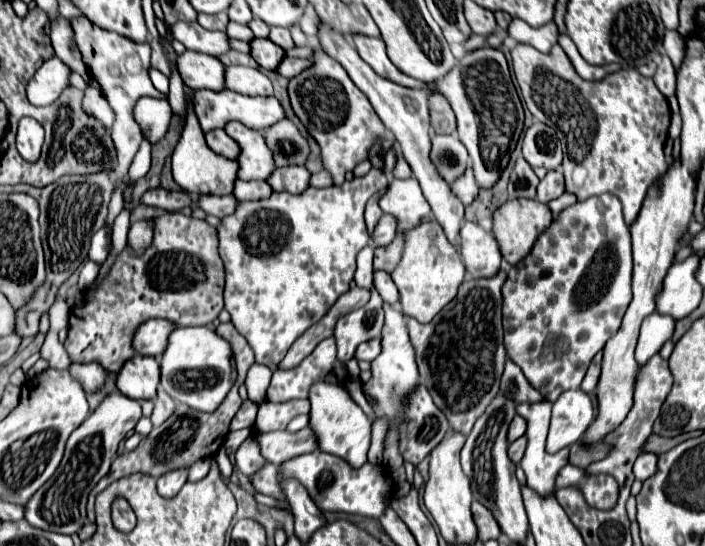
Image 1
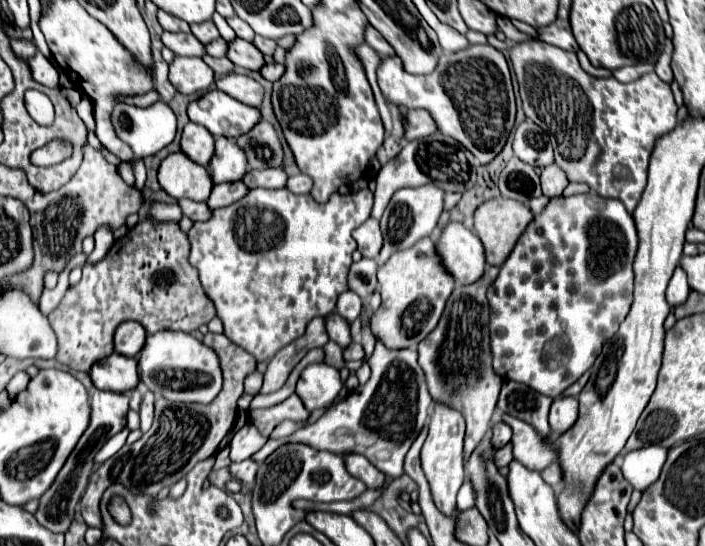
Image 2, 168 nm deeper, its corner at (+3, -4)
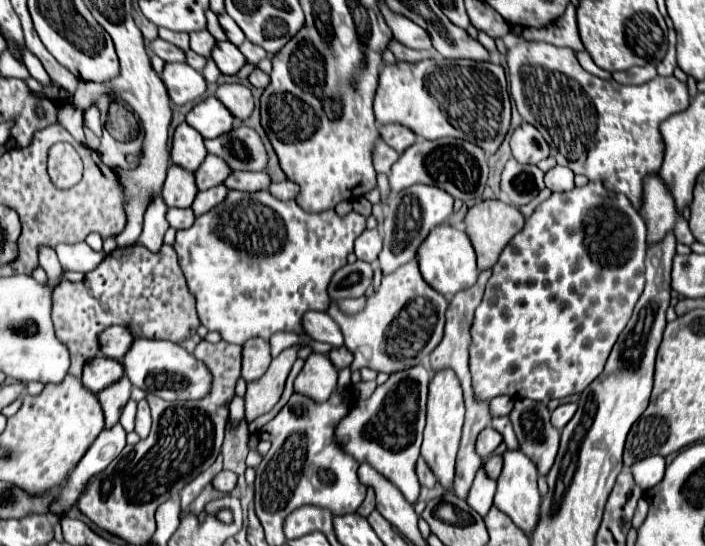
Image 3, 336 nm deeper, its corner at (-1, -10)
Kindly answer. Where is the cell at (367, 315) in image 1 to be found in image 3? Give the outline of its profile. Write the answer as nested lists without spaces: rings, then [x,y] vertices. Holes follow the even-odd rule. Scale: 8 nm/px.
[[[308,312],[304,314],[304,330],[312,340],[328,342],[332,346],[344,346],[342,330],[326,312]]]

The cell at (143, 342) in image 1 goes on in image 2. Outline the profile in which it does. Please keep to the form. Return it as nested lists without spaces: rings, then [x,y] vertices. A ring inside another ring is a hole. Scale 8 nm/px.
[[[136,322],[118,324],[114,332],[114,352],[130,356],[130,358],[138,356],[140,348],[144,346],[144,340],[146,340],[146,332],[140,324]]]

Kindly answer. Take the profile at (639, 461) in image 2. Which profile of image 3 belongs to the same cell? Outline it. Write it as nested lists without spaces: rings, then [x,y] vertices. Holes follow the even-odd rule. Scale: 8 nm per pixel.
[[[648,456],[630,466],[630,474],[634,476],[634,482],[644,492],[654,488],[658,482],[662,482],[664,470],[666,470],[666,460],[662,456]]]

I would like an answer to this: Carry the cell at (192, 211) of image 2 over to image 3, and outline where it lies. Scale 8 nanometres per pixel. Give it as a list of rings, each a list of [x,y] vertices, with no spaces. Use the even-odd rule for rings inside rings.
[[[168,208],[168,222],[172,228],[180,230],[180,228],[188,228],[192,226],[192,222],[196,220],[194,212],[190,208]]]

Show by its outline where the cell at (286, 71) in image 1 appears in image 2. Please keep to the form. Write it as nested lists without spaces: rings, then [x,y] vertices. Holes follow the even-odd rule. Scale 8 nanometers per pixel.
[[[270,62],[270,64],[264,64],[264,68],[260,70],[260,74],[262,74],[262,78],[266,78],[270,82],[276,82],[284,74],[284,66]]]

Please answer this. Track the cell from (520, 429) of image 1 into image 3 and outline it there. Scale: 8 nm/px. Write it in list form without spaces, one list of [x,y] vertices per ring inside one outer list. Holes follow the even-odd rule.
[[[488,426],[488,428],[484,428],[484,430],[480,432],[480,438],[478,438],[478,442],[476,442],[476,452],[478,452],[482,458],[486,458],[486,456],[492,454],[500,444],[502,444],[502,434],[500,434],[498,430],[494,430],[492,426]]]

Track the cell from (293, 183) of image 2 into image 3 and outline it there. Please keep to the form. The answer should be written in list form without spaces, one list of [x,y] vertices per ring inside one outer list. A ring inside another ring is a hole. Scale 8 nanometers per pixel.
[[[280,182],[280,184],[274,184],[270,188],[270,192],[278,198],[278,200],[294,200],[298,194],[300,194],[300,186],[296,182]]]

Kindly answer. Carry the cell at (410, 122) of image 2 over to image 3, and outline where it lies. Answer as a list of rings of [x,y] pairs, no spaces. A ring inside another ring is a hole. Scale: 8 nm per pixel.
[[[386,124],[386,126],[380,126],[380,136],[382,136],[382,140],[388,146],[392,146],[400,154],[418,140],[418,136],[410,128],[406,128],[402,124]]]

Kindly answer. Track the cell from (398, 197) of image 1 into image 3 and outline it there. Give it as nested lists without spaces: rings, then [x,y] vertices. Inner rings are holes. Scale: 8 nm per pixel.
[[[416,184],[398,194],[392,194],[390,206],[384,216],[384,224],[382,224],[384,248],[378,256],[382,274],[390,274],[398,266],[414,260],[418,256],[418,248],[424,242],[424,238],[428,238],[428,234],[436,226],[440,226],[442,222],[448,220],[448,216],[452,214],[452,204],[454,204],[454,200],[450,194],[444,194],[444,190],[424,186],[424,184]]]

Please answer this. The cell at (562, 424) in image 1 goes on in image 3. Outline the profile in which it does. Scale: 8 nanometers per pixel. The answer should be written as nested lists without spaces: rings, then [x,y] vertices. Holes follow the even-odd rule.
[[[570,402],[570,404],[562,404],[562,406],[558,406],[558,408],[552,412],[552,426],[554,426],[556,430],[562,430],[562,428],[572,420],[576,408],[578,408],[576,402]]]

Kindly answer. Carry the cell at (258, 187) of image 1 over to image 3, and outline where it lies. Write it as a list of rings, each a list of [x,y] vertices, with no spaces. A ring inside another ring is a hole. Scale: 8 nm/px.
[[[216,186],[216,188],[212,188],[212,190],[200,192],[200,194],[196,196],[196,202],[192,204],[194,214],[196,214],[196,216],[206,214],[208,210],[212,210],[212,208],[218,206],[220,202],[224,202],[226,196],[228,196],[228,192],[230,192],[230,190],[228,190],[226,186]]]

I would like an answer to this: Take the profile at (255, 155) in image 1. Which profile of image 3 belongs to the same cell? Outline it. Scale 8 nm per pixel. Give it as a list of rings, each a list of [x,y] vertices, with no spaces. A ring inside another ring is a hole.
[[[208,154],[208,158],[202,162],[200,170],[194,174],[196,174],[198,190],[210,190],[214,186],[224,184],[224,180],[232,174],[232,168],[222,158]]]

